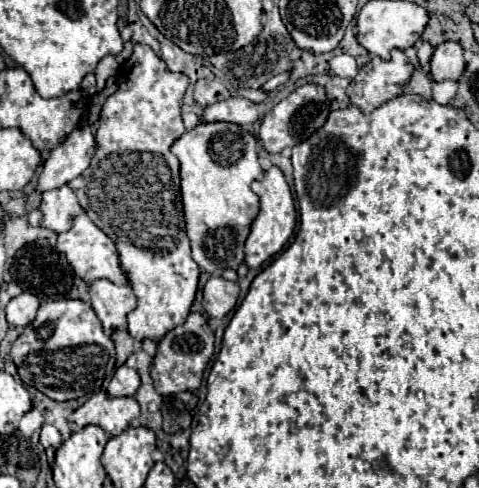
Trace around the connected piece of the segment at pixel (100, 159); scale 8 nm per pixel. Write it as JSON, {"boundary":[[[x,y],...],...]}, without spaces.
{"boundary":[[[136,44],[134,54],[126,62],[132,62],[132,70],[118,84],[118,90],[106,98],[100,112],[100,128],[96,132],[98,148],[92,164],[68,186],[78,196],[90,220],[112,238],[118,248],[120,266],[138,298],[138,306],[128,314],[128,332],[138,340],[160,340],[168,330],[186,322],[200,278],[200,268],[190,254],[190,238],[182,212],[180,166],[178,158],[170,152],[172,144],[186,132],[180,118],[180,100],[188,88],[188,76],[170,72],[146,44]]]}

